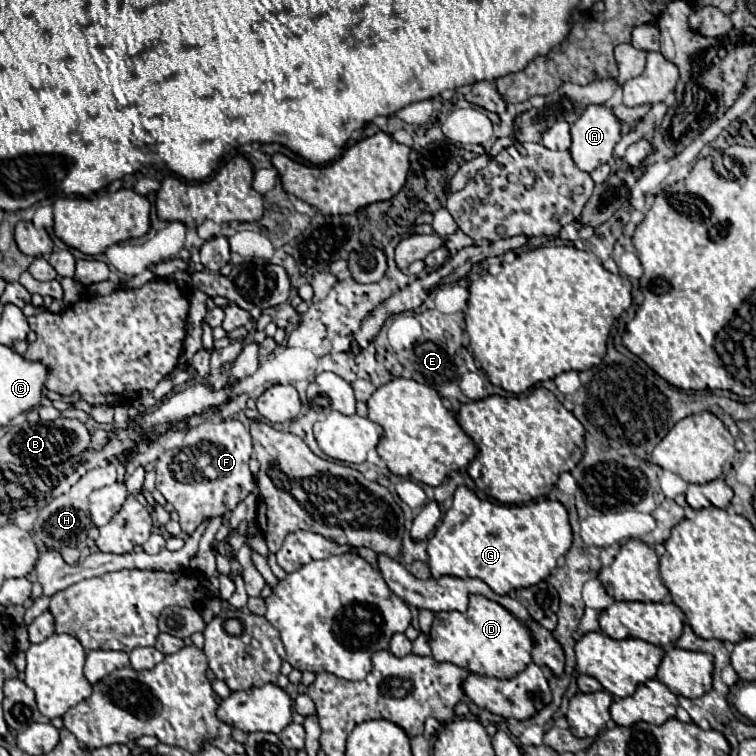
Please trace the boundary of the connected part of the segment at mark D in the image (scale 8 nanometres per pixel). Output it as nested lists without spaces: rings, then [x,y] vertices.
[[[473,594],[469,596],[469,608],[465,614],[455,610],[435,614],[429,646],[437,662],[451,662],[487,678],[513,678],[531,662],[533,640],[529,630],[509,610],[485,596]]]

